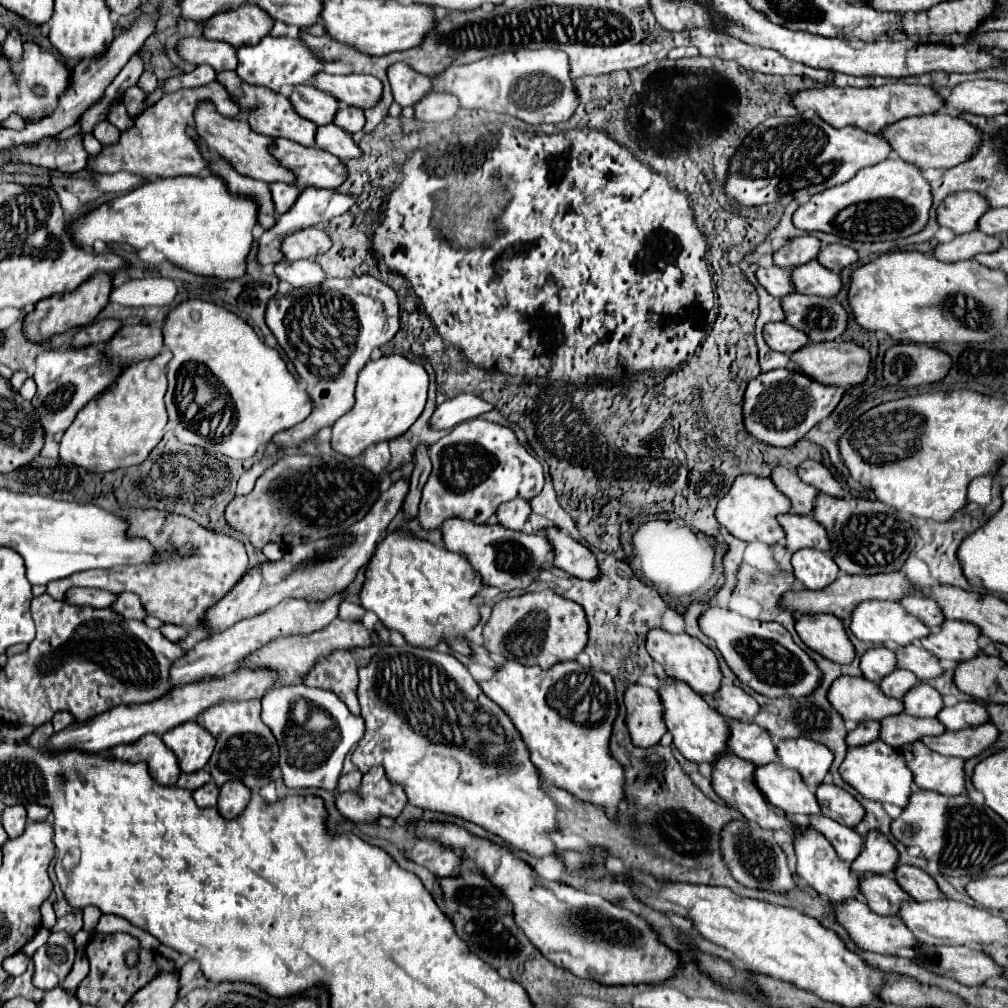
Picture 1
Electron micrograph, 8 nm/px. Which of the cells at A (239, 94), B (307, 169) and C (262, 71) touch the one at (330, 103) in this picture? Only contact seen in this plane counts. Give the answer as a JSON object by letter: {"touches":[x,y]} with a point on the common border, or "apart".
{"A":{"touches":[299,113]},"B":"apart","C":{"touches":[297,85]}}

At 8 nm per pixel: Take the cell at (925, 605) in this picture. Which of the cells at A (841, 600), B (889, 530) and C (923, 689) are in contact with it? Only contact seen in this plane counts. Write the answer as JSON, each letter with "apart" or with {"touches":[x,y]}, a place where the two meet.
{"A":{"touches":[906,595]},"B":"apart","C":"apart"}

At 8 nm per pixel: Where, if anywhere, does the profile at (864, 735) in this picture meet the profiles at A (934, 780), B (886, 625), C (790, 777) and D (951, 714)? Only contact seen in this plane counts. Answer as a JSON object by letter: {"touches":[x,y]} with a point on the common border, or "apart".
{"A":"apart","B":"apart","C":"apart","D":"apart"}

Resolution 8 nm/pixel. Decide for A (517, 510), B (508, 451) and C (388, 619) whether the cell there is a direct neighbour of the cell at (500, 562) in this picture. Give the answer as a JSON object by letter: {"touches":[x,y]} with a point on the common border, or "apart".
{"A":{"touches":[508,528]},"B":{"touches":[464,519]},"C":{"touches":[468,562]}}

